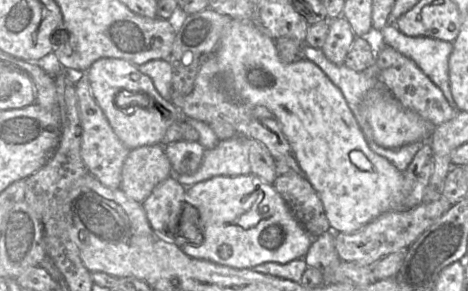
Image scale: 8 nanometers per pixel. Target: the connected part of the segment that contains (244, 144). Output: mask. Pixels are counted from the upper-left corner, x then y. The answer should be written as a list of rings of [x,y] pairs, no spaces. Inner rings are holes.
[[[236,135],[219,141],[213,149],[206,150],[198,170],[191,175],[176,175],[176,180],[185,188],[215,176],[238,176],[251,174],[249,163],[250,140]]]

